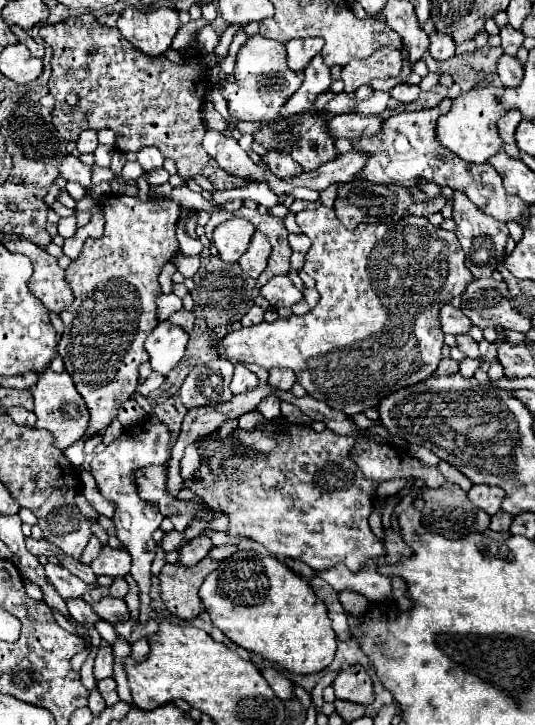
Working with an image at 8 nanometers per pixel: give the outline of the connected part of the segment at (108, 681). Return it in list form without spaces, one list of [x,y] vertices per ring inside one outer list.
[[[104,678],[104,680],[100,680],[98,682],[98,690],[100,690],[100,694],[102,694],[102,698],[106,700],[106,704],[110,706],[110,704],[116,704],[120,698],[118,698],[118,694],[116,694],[116,680],[114,678]]]

